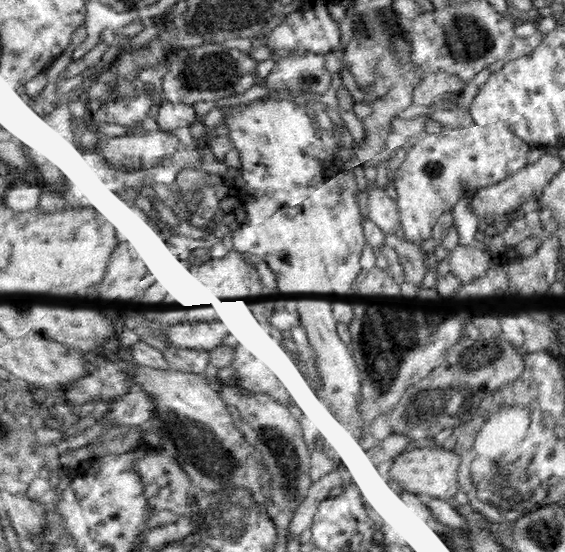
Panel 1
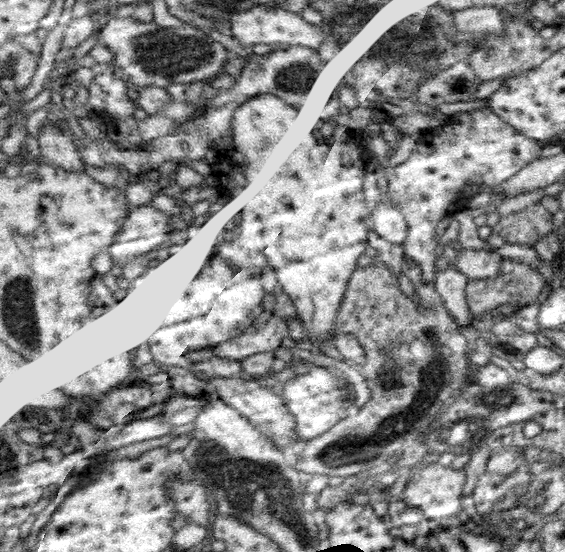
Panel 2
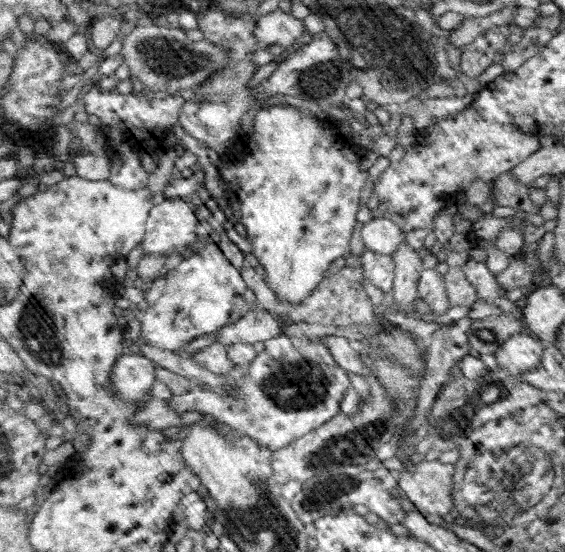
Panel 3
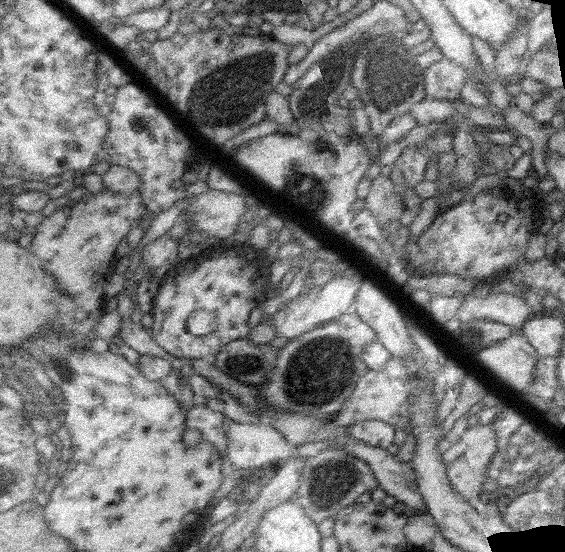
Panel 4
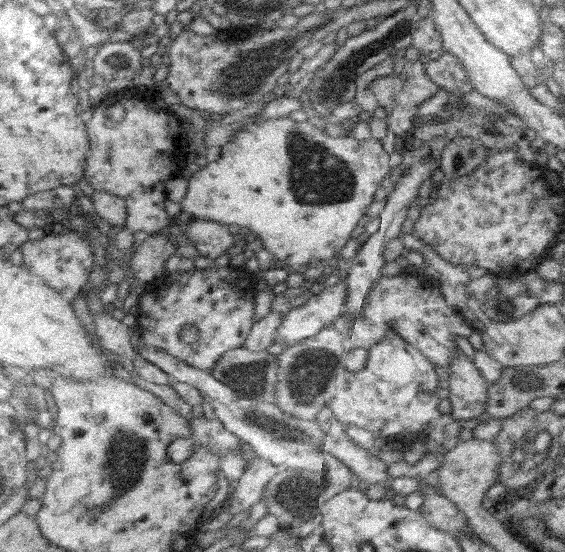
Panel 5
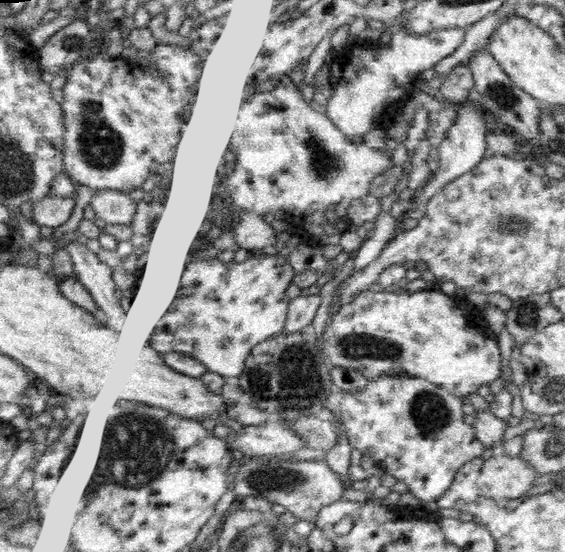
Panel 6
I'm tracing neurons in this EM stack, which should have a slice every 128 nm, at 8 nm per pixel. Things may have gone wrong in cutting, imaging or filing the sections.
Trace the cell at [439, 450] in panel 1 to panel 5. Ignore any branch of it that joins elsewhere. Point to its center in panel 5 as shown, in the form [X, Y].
[467, 473]

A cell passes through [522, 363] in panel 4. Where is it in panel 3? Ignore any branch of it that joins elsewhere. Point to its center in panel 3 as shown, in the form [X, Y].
[520, 354]

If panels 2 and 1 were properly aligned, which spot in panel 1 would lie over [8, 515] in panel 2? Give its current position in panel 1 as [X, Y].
[14, 490]

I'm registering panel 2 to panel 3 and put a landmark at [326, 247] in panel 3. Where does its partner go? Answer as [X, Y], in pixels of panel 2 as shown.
[341, 246]

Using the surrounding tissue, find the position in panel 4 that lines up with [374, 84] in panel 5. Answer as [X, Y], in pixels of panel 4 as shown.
[366, 72]

